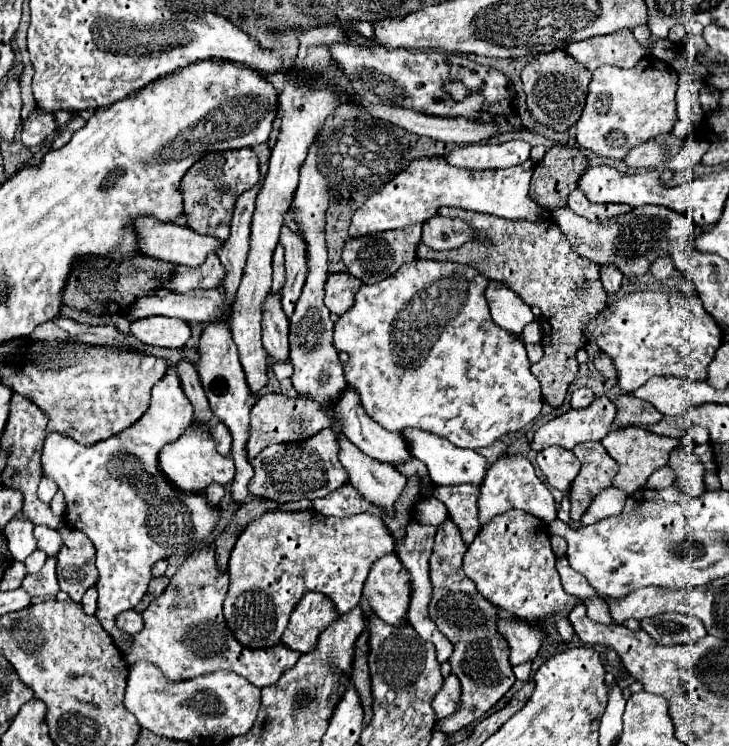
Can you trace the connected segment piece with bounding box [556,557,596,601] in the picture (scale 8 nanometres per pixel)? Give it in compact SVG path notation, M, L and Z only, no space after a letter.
M558 557L558 561L556 561L556 569L558 569L560 577L562 577L562 587L564 587L564 591L566 591L568 595L576 595L576 597L582 599L582 601L588 599L588 597L594 597L594 595L596 595L594 589L590 587L590 583L588 583L578 571L570 569L566 557Z

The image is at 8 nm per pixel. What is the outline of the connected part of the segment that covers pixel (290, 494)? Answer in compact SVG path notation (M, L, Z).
M330 427L302 443L270 445L256 459L252 459L254 477L250 481L250 493L256 497L268 497L280 503L290 503L300 499L314 501L318 497L324 497L326 493L338 489L348 481L348 473L342 467L338 453L340 453L338 433Z

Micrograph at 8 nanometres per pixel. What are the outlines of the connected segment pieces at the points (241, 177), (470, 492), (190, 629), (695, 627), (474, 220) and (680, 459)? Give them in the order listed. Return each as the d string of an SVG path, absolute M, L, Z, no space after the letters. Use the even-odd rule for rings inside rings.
M248 147L204 155L186 171L178 185L184 199L184 217L188 229L194 229L200 235L210 235L220 241L226 241L226 237L230 235L230 221L236 199L244 191L258 185L258 181L258 157Z
M470 483L446 485L434 489L434 497L446 505L448 517L458 527L462 541L466 541L464 545L470 545L480 531L478 495L480 495L480 485L470 485Z
M204 545L196 549L184 565L174 573L166 591L154 599L142 613L144 629L132 635L130 647L116 645L122 653L124 663L130 667L136 661L150 661L162 669L172 681L194 679L204 673L220 669L234 671L248 679L256 687L274 685L278 677L298 661L298 653L278 643L266 649L248 649L236 641L222 615L222 601L228 591L228 573L218 569L216 547Z
M658 613L654 617L642 619L640 627L660 645L696 643L706 635L700 619L682 613Z
M440 207L440 215L464 219L466 223L474 225L474 229L478 229L482 237L494 237L494 245L470 241L454 251L432 251L420 241L416 247L416 255L425 260L468 263L488 279L502 281L526 305L540 307L540 343L544 347L544 357L538 363L532 363L530 371L542 385L544 403L558 409L566 397L570 383L576 379L578 373L578 363L574 359L578 343L588 341L586 335L582 335L582 321L586 315L594 317L594 313L600 313L606 307L608 297L598 277L598 265L588 261L586 257L580 257L578 253L570 253L570 243L566 241L566 235L554 225L554 221L530 225L528 221L506 221L494 215L456 207Z
M688 429L686 435L680 439L680 445L672 449L668 465L674 471L674 487L678 487L682 493L688 497L700 497L704 491L704 465L700 457L694 453L694 437L692 431Z

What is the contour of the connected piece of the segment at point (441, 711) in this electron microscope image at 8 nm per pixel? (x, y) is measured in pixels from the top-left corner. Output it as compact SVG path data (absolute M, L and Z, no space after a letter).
M448 675L444 679L442 689L436 693L432 707L436 711L436 717L448 717L450 713L454 713L454 709L458 709L458 697L460 697L460 681L456 675Z

